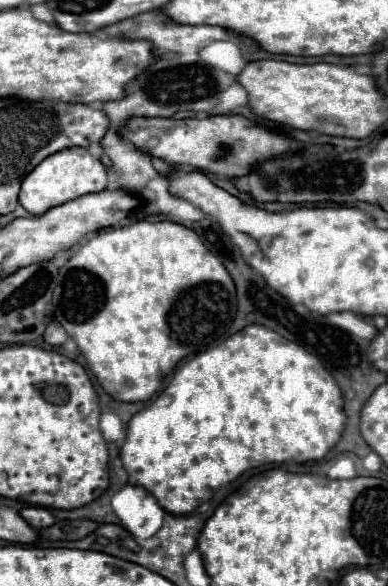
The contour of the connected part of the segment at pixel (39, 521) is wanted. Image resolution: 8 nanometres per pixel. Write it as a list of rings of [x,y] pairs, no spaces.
[[[23,507],[21,517],[35,529],[45,529],[55,523],[53,515],[45,507]]]

